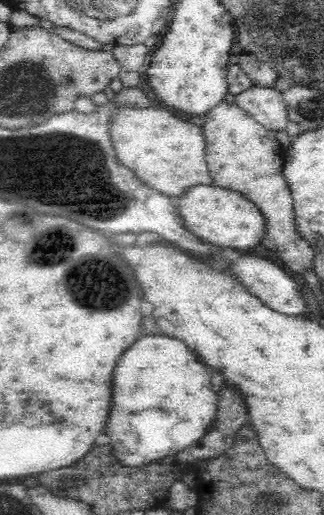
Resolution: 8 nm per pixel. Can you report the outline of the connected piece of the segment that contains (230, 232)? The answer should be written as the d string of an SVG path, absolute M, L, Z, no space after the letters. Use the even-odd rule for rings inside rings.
M214 184L190 187L184 195L179 195L176 213L180 216L182 228L210 246L221 247L224 252L251 249L261 243L264 220L256 207L242 195L214 187Z

